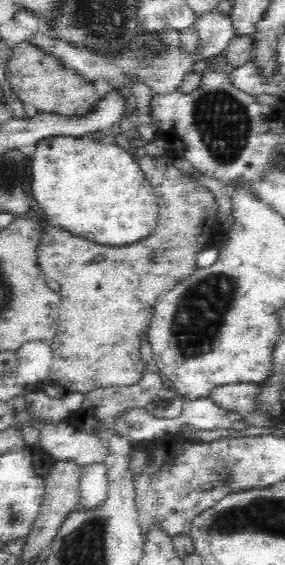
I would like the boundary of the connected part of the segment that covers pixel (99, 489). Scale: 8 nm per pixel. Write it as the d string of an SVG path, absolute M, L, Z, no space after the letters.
M95 463L84 466L79 478L78 505L92 507L101 504L106 497L106 466Z

